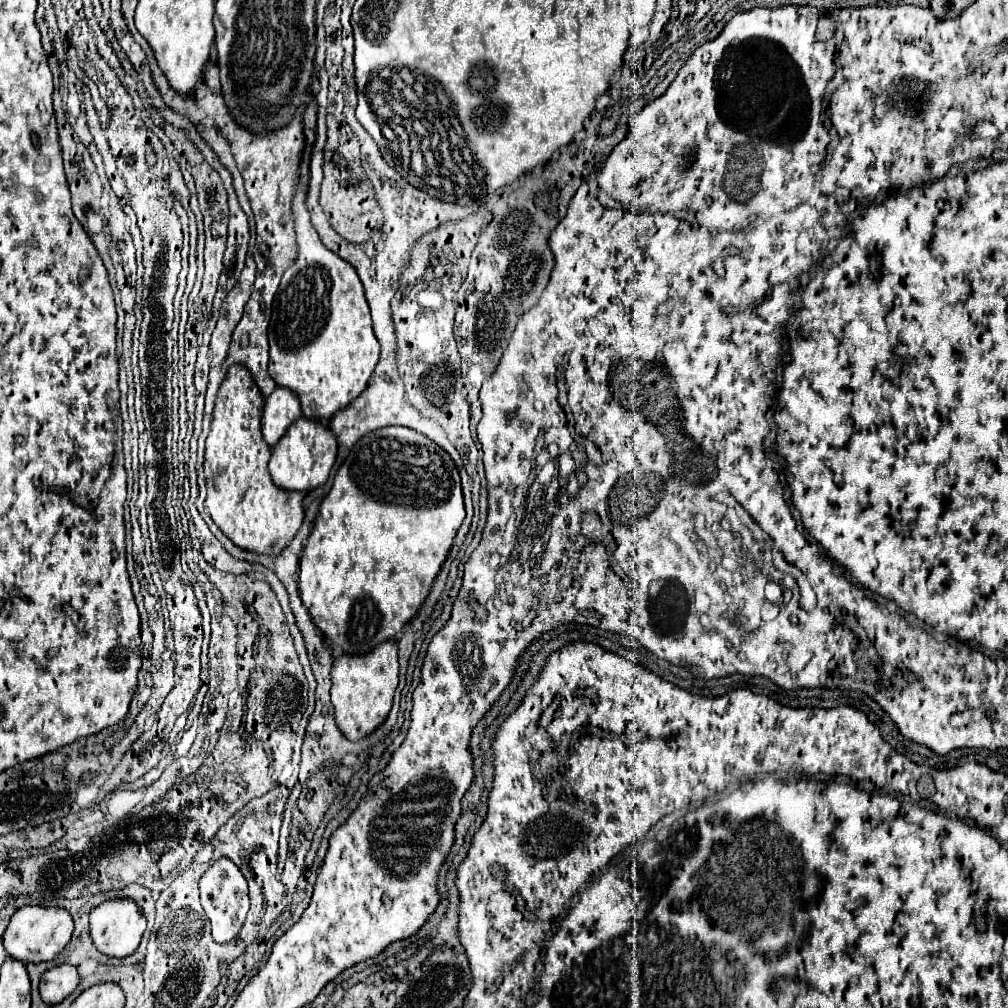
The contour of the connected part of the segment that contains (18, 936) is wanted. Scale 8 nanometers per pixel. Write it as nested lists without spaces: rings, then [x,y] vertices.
[[[21,906],[9,920],[9,926],[3,934],[3,946],[11,958],[21,960],[25,964],[33,962],[49,962],[53,960],[71,940],[73,918],[65,908],[59,906]]]

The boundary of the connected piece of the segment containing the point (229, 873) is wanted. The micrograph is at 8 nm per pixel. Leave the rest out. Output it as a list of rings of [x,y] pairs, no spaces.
[[[219,858],[201,878],[201,904],[205,908],[207,918],[213,926],[215,942],[233,940],[245,924],[249,912],[249,896],[247,896],[247,880],[239,872],[239,868],[229,858]]]

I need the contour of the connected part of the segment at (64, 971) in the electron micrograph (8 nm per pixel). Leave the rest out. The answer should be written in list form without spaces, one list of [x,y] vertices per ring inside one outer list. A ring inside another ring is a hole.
[[[61,964],[55,968],[49,968],[41,976],[41,998],[43,1002],[59,1004],[63,1002],[79,984],[79,972],[71,964]]]

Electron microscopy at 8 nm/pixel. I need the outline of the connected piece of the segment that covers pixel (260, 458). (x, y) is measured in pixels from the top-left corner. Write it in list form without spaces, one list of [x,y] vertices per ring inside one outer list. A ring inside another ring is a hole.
[[[231,366],[223,380],[205,448],[205,506],[227,538],[249,552],[277,556],[291,544],[303,524],[303,494],[279,490],[267,470],[269,446],[261,436],[263,396],[243,366]]]

